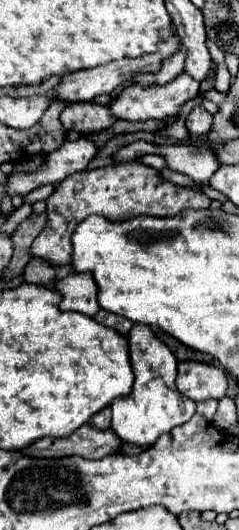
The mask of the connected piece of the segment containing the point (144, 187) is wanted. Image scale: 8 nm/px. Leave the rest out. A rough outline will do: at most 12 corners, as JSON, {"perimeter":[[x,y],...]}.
{"perimeter":[[141,163],[63,179],[31,257],[71,265],[89,215],[127,221],[207,209],[209,197]]}

